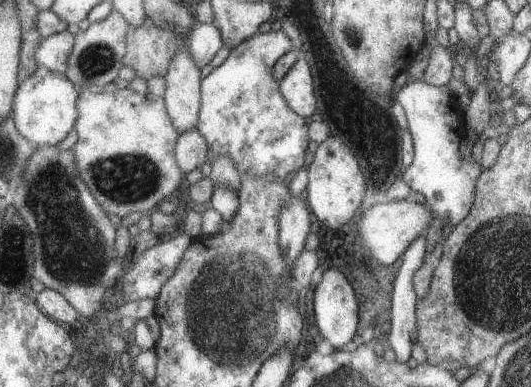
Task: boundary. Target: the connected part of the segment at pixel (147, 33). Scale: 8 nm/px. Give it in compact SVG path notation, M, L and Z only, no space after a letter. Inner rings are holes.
M148 16L142 26L130 25L127 42L125 66L146 81L150 76L165 77L179 49L178 36L174 36L172 29L156 26Z

